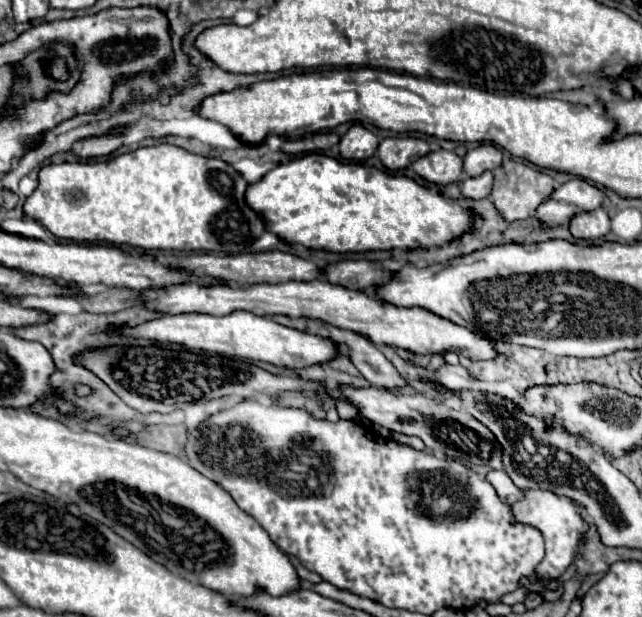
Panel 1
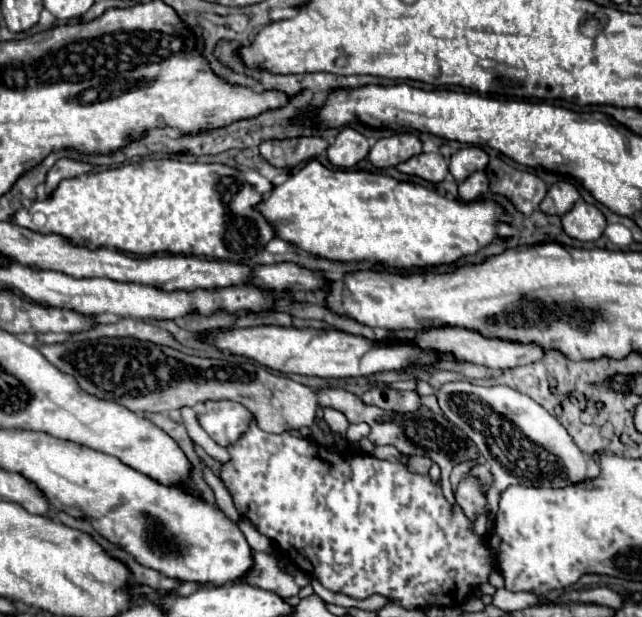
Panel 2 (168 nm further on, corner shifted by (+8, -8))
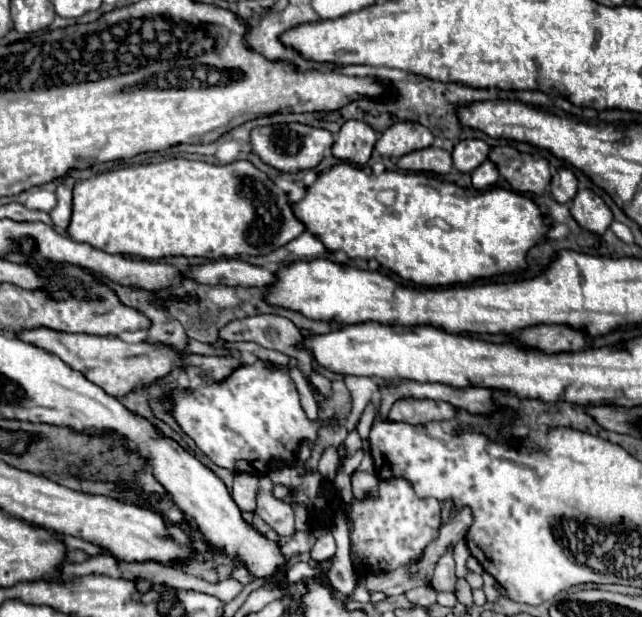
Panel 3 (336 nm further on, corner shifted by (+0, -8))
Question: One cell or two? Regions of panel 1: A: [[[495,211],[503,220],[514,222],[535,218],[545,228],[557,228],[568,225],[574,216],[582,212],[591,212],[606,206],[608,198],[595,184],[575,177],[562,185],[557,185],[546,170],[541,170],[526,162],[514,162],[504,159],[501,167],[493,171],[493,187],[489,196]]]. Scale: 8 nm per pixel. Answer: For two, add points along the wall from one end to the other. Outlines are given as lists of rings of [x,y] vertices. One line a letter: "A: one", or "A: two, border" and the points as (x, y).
A: two, border (556, 184), (551, 194), (535, 210), (535, 214)

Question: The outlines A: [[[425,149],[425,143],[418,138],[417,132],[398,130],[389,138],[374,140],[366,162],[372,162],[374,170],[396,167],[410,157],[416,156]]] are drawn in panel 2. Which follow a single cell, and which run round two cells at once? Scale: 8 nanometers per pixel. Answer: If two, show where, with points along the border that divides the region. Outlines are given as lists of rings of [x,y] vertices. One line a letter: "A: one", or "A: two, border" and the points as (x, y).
A: one

